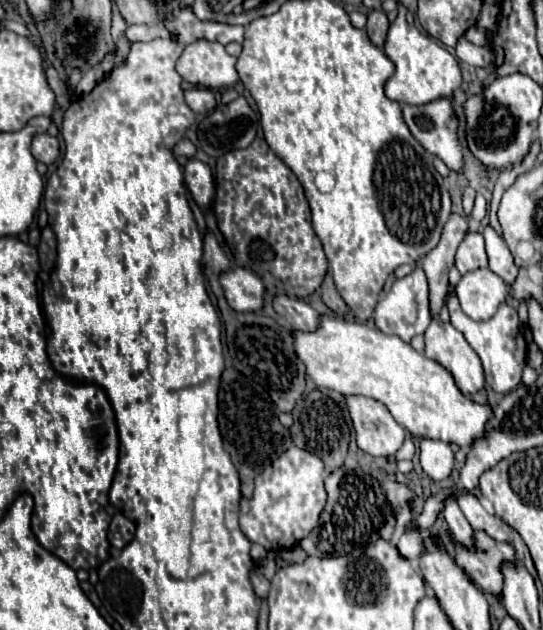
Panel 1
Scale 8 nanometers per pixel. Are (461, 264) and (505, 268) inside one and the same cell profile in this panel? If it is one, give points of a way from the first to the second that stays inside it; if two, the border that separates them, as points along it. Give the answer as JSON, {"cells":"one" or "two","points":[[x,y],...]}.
{"cells":"two","points":[[483,231],[486,252],[489,260],[489,267]]}

